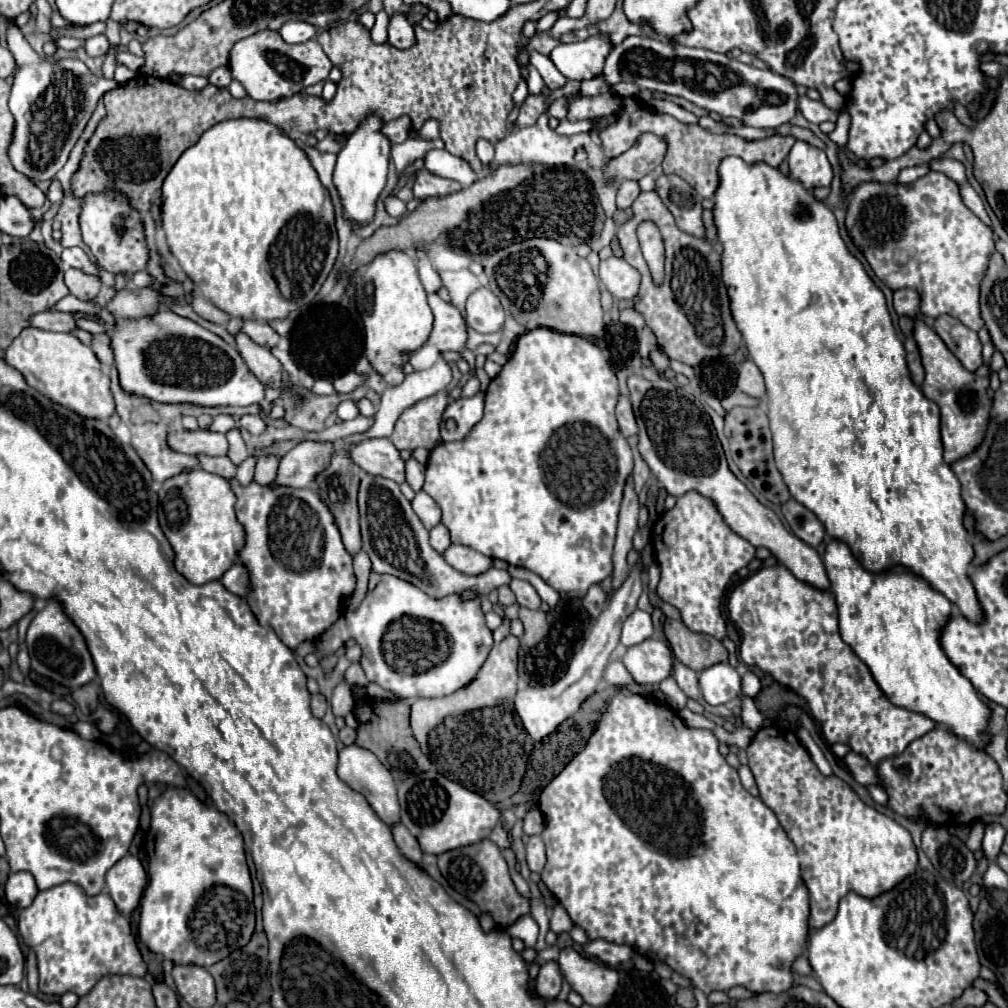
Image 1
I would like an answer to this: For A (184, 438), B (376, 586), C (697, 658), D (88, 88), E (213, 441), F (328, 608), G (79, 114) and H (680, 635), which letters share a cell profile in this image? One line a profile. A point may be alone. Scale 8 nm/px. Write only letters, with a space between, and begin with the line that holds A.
A E
B
C H
D G
F

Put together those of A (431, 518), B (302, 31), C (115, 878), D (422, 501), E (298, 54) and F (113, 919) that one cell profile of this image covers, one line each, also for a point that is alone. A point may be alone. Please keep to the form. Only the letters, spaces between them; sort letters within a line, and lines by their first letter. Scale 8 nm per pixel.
A D
B
C
E
F

